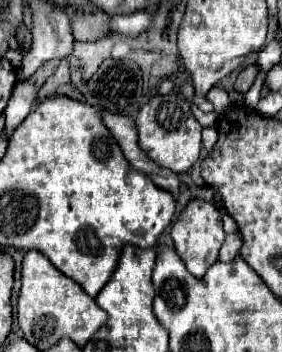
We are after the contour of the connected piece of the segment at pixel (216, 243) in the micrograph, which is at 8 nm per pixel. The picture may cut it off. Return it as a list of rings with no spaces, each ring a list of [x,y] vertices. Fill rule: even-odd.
[[[191,200],[187,204],[187,208],[181,212],[179,220],[175,222],[171,236],[173,236],[173,242],[175,242],[175,250],[177,250],[179,258],[183,260],[185,268],[195,278],[203,278],[205,272],[209,270],[209,266],[217,262],[217,254],[219,254],[219,248],[221,248],[223,238],[225,238],[223,216],[213,204],[203,202],[203,200]]]

